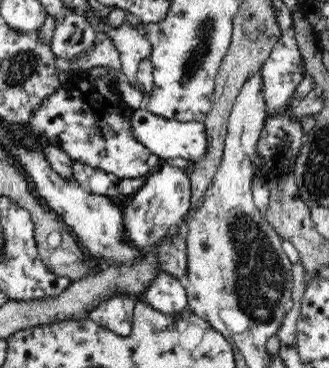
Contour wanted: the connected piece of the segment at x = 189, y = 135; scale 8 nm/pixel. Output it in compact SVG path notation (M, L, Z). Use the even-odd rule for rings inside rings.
M145 108L135 109L130 118L130 127L135 140L146 146L153 155L161 160L168 158L185 158L193 163L198 162L207 152L207 133L205 125L199 121L179 122L155 115Z

